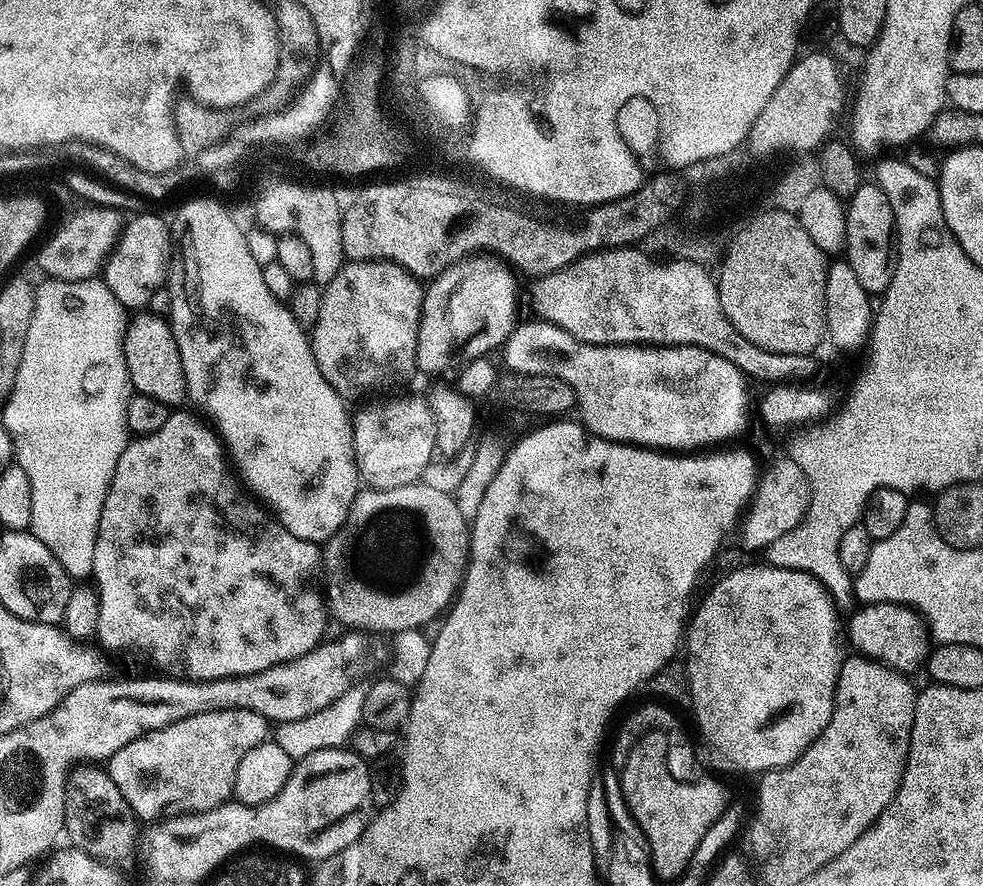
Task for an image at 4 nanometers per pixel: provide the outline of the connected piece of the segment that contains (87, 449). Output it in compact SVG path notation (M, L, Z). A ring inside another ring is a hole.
M48 278L43 282L45 284L39 285L37 289L34 318L30 322L30 330L26 334L22 362L18 366L14 386L3 401L5 404L2 427L7 430L12 439L15 463L22 470L26 470L26 478L30 478L30 502L34 502L30 529L32 535L37 536L55 554L68 577L85 576L88 578L91 577L94 566L94 542L96 541L102 506L106 502L106 494L110 482L114 478L118 458L122 458L122 450L130 439L130 433L126 426L126 406L128 405L128 397L133 395L134 389L128 377L126 358L124 357L124 331L128 328L130 316L126 309L120 305L118 298L114 298L114 294L110 294L110 286L106 286L103 279L53 280Z

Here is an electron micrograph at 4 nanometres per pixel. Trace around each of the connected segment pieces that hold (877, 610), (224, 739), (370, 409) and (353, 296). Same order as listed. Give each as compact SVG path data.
M865 604L852 614L848 620L848 632L846 628L846 640L856 647L853 649L859 655L905 674L912 674L919 664L921 667L925 663L930 651L930 636L921 617L911 608L902 604Z
M235 708L214 710L210 714L194 714L162 730L154 730L147 732L142 738L134 738L134 742L126 742L122 750L108 757L106 771L114 786L118 786L118 790L122 792L122 798L126 798L126 802L132 807L132 813L141 821L156 822L161 817L205 812L233 799L234 774L238 774L238 762L242 762L249 750L254 750L254 746L269 739L269 736L270 721L254 710Z
M398 396L372 402L352 418L352 441L361 479L374 490L417 483L436 454L437 424L431 403L420 396Z
M353 260L345 263L340 269L340 273L330 281L323 285L322 292L324 297L320 300L320 309L316 312L316 325L310 328L310 339L312 342L312 353L318 362L318 370L322 370L322 374L326 378L326 382L330 382L330 386L342 398L348 396L364 396L367 392L376 392L379 388L392 388L395 384L400 384L403 380L408 380L412 376L412 372L417 371L416 367L416 343L418 342L418 326L420 325L420 312L424 309L424 293L425 285L421 283L415 276L411 276L404 268L399 268L397 264L391 264L384 260Z

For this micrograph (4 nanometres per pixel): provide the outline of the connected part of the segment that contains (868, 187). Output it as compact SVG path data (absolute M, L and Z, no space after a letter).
M864 182L854 195L847 197L846 209L844 247L848 264L854 270L858 282L862 282L862 286L868 293L883 294L890 286L890 278L896 269L896 219L894 210L890 210L890 198L886 198L886 194L874 182Z

